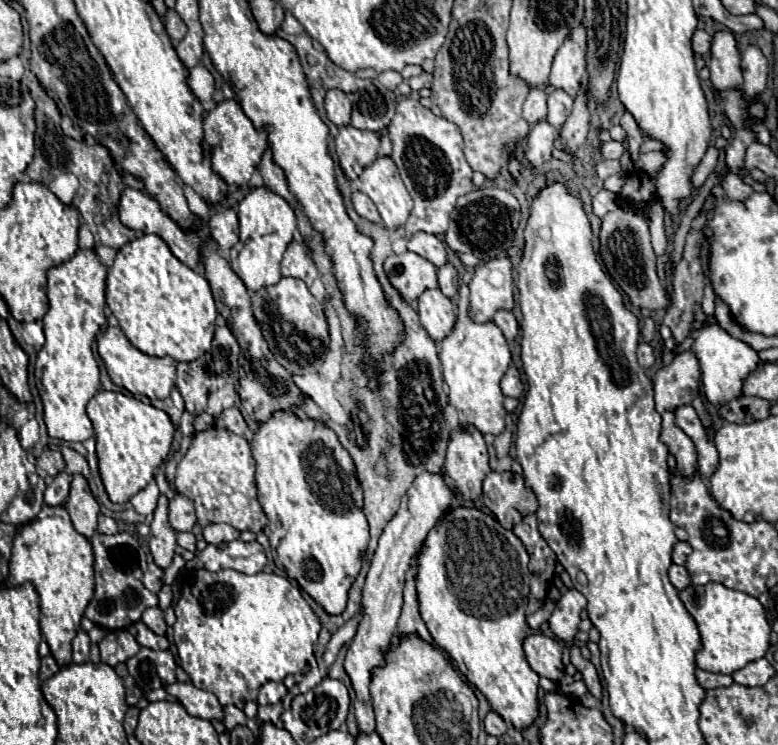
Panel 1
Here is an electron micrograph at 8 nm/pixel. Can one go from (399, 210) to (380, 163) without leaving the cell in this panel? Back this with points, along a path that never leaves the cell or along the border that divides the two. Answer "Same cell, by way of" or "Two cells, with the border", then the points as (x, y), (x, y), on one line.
Same cell, by way of (402, 208)

